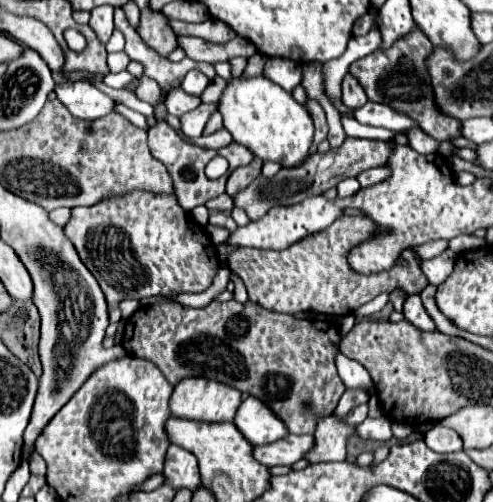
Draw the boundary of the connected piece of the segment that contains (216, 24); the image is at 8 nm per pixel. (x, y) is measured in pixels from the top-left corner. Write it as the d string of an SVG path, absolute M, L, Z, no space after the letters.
M207 19L203 23L185 23L185 21L171 21L171 27L177 35L191 35L201 37L211 43L227 43L229 39L237 37L231 27L225 27L225 23L217 19Z

